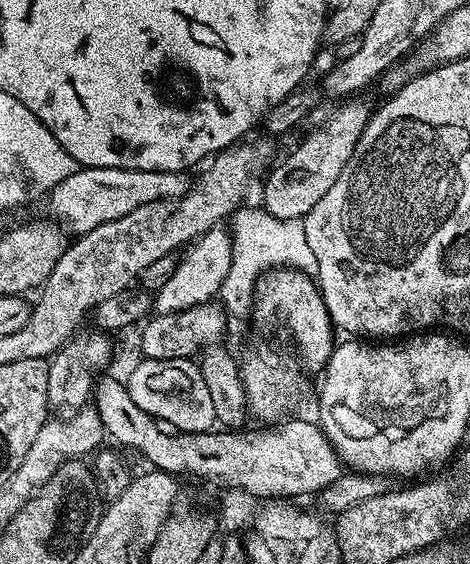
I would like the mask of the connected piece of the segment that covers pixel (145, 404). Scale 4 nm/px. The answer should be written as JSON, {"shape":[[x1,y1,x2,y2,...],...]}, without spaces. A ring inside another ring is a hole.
{"shape":[[142,358,126,378,128,393,134,404,153,419,188,433,211,431,216,424,216,411,200,372,199,365,182,359,156,360],[168,423,168,424,167,424]]}

